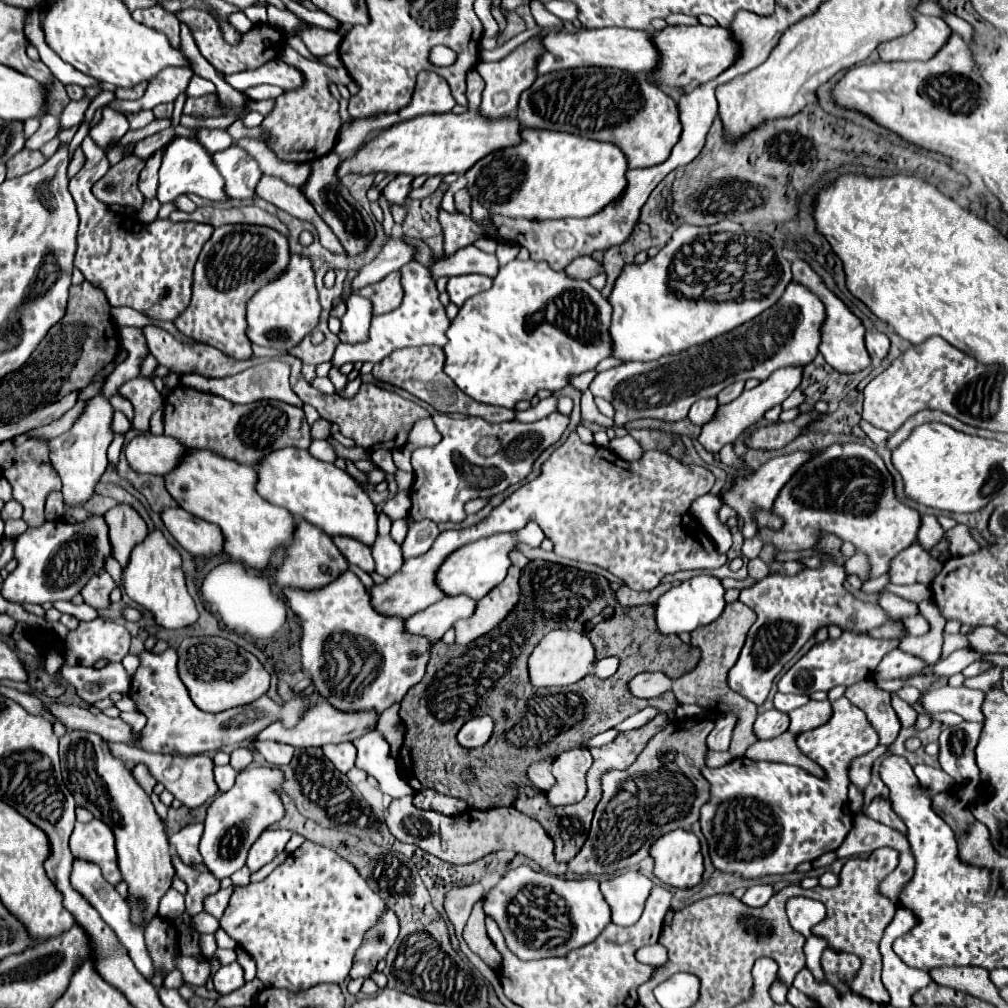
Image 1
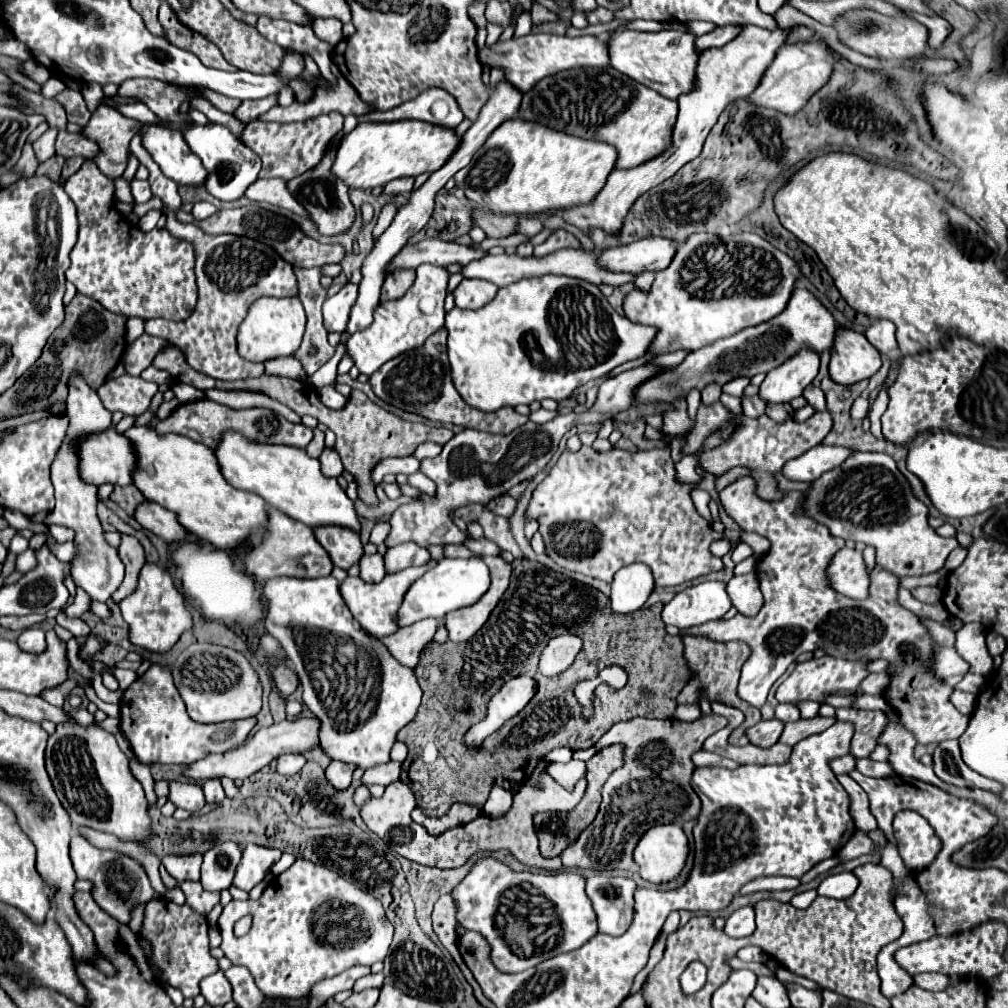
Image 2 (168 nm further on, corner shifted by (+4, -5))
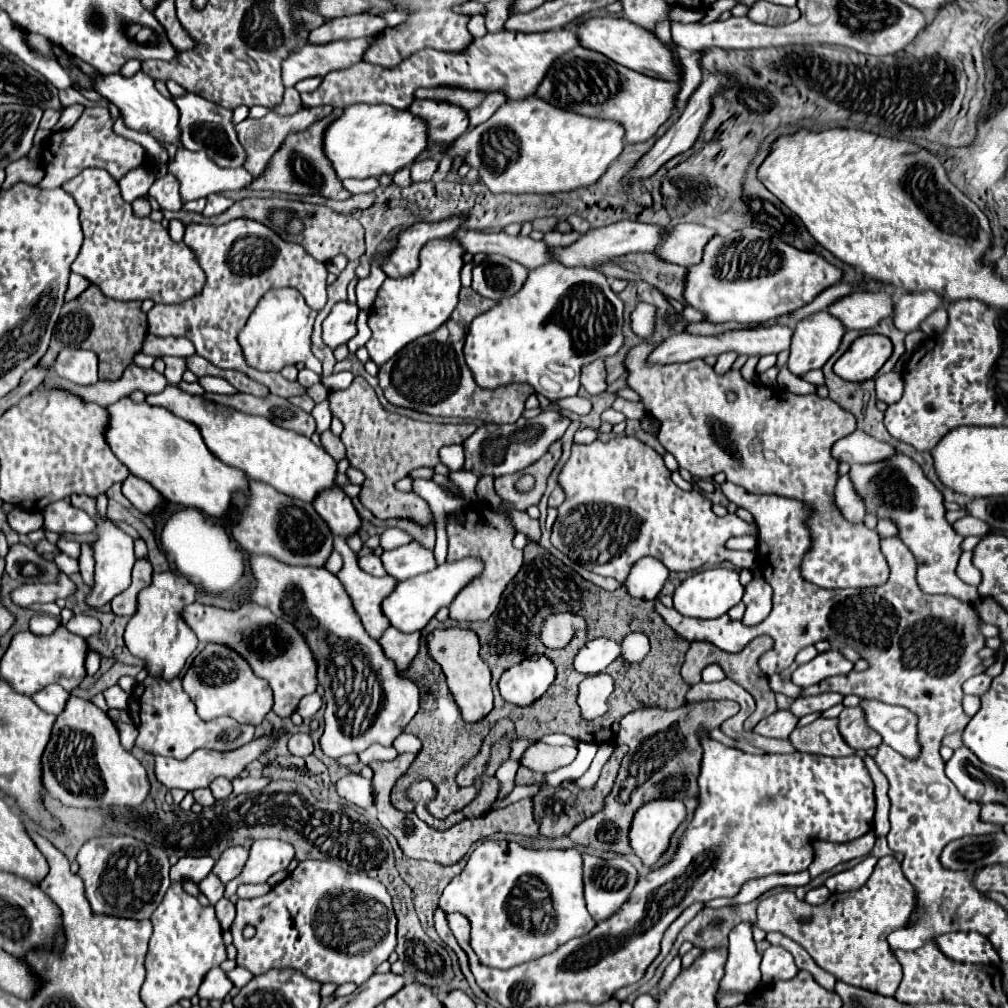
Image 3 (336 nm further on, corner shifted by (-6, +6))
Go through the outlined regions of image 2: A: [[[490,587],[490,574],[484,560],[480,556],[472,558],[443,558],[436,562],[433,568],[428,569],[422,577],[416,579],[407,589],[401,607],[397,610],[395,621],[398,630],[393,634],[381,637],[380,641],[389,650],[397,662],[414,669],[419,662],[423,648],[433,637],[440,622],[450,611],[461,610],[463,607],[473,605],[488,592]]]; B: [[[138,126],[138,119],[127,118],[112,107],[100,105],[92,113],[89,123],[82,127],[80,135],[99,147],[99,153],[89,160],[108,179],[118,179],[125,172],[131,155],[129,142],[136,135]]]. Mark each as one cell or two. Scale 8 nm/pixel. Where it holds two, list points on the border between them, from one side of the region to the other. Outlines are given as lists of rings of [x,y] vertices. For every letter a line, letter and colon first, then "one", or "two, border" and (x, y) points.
A: two, border (440, 621), (432, 617), (423, 618), (398, 628)
B: one

